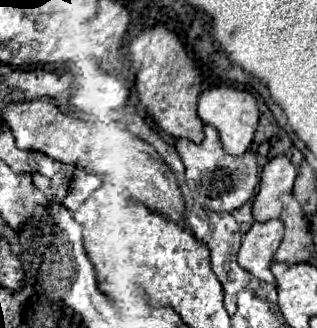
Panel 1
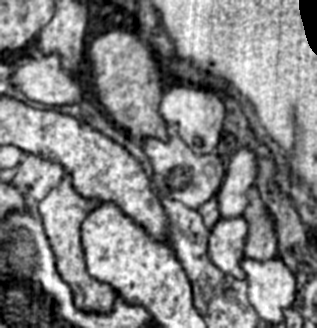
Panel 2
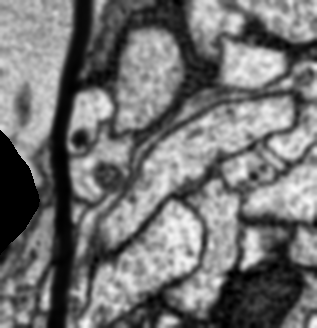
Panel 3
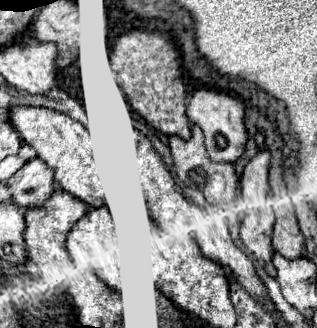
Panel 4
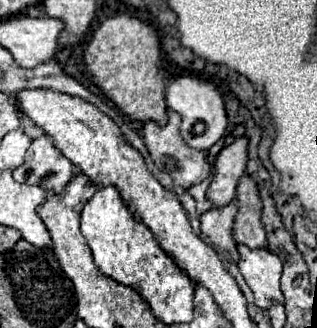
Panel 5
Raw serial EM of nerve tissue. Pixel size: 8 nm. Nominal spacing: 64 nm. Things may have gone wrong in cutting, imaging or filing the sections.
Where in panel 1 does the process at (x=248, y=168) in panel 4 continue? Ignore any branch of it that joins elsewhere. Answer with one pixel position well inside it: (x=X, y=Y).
(x=279, y=176)

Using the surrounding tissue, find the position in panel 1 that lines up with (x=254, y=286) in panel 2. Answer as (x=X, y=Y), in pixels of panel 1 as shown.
(x=282, y=293)

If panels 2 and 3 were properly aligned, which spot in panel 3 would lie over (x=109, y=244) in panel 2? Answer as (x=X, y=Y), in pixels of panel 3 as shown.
(x=174, y=235)

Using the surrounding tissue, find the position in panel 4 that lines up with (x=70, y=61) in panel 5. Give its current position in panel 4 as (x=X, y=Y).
(x=63, y=85)

